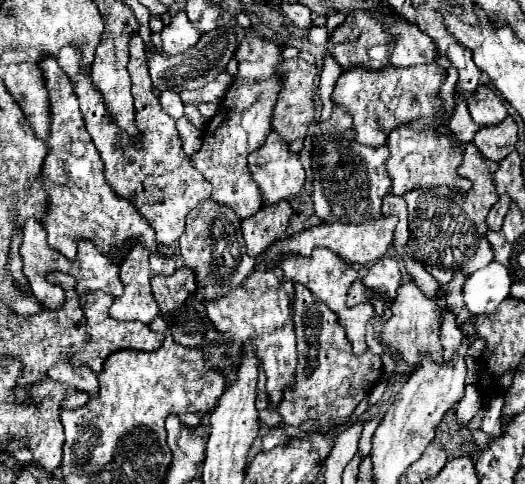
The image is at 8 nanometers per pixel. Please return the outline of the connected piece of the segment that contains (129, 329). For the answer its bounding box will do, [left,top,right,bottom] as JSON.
[70,292,164,374]

